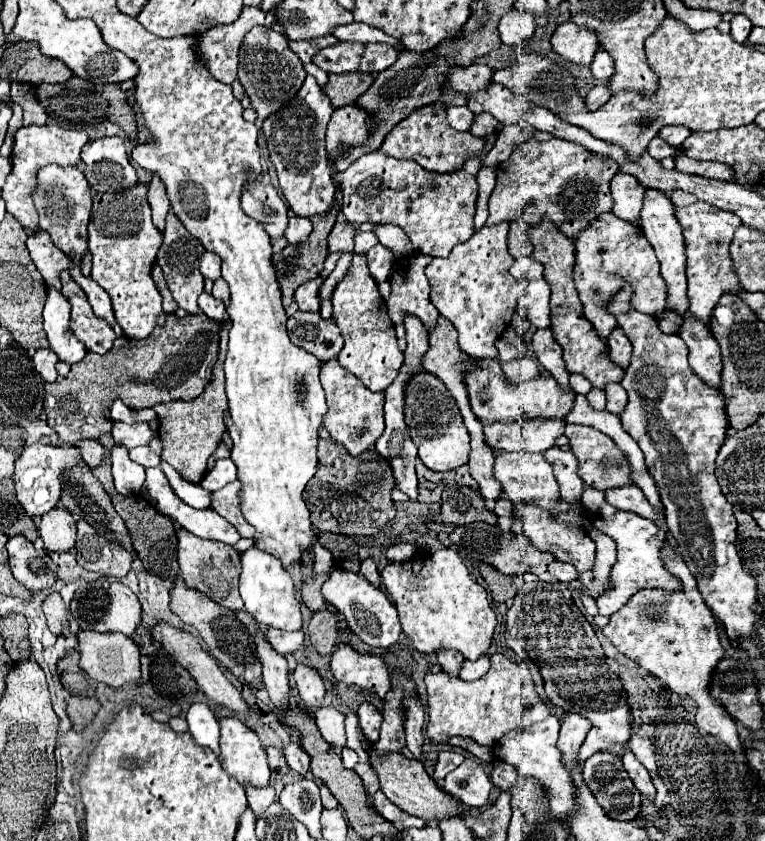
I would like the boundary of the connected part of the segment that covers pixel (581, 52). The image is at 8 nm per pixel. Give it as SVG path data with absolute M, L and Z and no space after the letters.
M571 20L563 22L555 30L551 44L559 56L563 56L573 64L591 64L593 56L599 50L597 34L591 32L591 28L573 24Z

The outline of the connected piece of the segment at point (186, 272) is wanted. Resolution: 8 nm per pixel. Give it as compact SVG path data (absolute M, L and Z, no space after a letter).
M169 212L167 220L165 220L165 242L161 244L159 252L157 252L157 264L163 270L163 276L167 280L167 286L175 298L175 302L179 304L179 308L187 310L189 314L197 314L199 306L197 306L197 298L203 292L203 276L199 272L199 260L205 252L205 248L199 244L199 240L195 240L185 226L179 222L179 218Z

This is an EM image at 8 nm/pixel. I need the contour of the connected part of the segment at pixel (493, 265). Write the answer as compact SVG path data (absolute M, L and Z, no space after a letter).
M497 224L497 226L483 226L483 228L475 230L467 242L457 244L451 250L449 258L433 258L433 262L425 270L429 284L431 284L431 302L437 304L439 314L443 318L449 318L449 322L457 328L459 348L475 358L497 356L495 342L509 328L515 308L519 304L519 298L525 292L525 284L519 284L517 280L513 280L513 276L509 272L509 266L515 260L507 248L507 228L509 228L507 224Z

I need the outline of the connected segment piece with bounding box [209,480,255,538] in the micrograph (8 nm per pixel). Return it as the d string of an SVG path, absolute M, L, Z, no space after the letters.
M239 480L227 484L225 488L221 488L221 490L217 490L217 492L211 494L209 508L213 508L227 522L231 522L237 528L237 532L241 534L241 538L253 538L255 536L255 528L243 518L239 492L241 492L241 482Z

